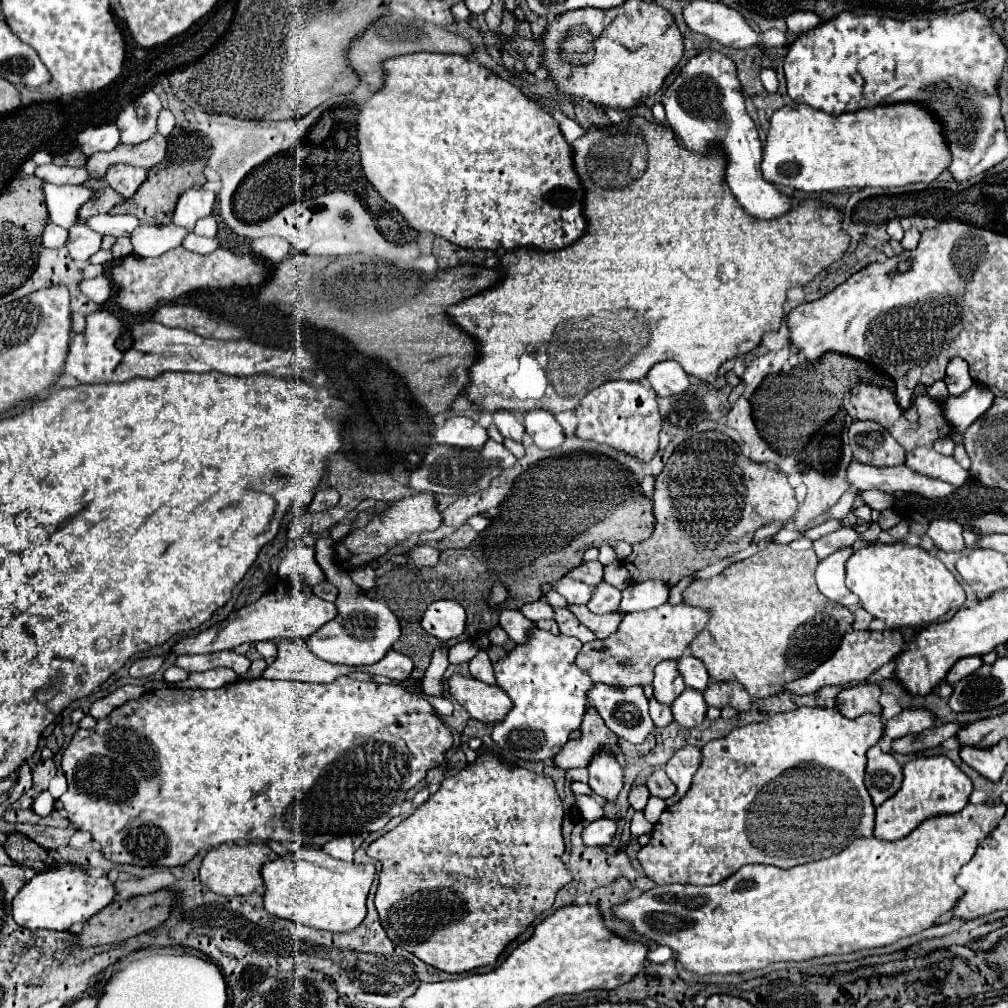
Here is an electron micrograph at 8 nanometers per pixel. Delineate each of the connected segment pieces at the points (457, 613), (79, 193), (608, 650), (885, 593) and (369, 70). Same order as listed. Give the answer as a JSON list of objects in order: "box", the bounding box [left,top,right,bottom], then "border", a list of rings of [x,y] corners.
[{"box":[422,600,466,642],"border":[[[456,600],[432,602],[424,612],[422,628],[442,642],[458,638],[466,630],[466,612]]]},{"box":[44,184,96,230],"border":[[[44,184],[44,196],[46,196],[50,222],[70,230],[78,222],[78,210],[96,196],[96,190],[84,184],[76,186]]]},{"box":[576,604,708,686],"border":[[[662,604],[644,612],[630,612],[622,618],[618,630],[606,640],[594,640],[582,646],[576,664],[584,670],[592,682],[602,682],[610,686],[646,686],[652,684],[652,674],[656,664],[662,660],[680,658],[690,642],[708,624],[708,610],[680,604]]]},{"box":[846,542,966,628],"border":[[[906,542],[864,544],[862,548],[858,548],[846,562],[846,586],[860,598],[864,610],[868,610],[874,618],[884,620],[888,628],[902,628],[902,626],[924,628],[944,618],[948,610],[960,608],[966,600],[960,582],[936,556],[926,552],[922,546],[910,546]]]},{"box":[348,14,474,92],"border":[[[388,14],[374,22],[358,40],[352,42],[352,48],[348,52],[352,68],[360,74],[364,82],[370,84],[370,88],[376,92],[380,86],[384,86],[384,62],[388,58],[414,54],[414,52],[440,52],[440,54],[462,54],[470,56],[474,54],[474,44],[458,34],[448,32],[446,28],[440,28],[436,24],[420,22],[420,20],[406,20],[398,14]]]}]

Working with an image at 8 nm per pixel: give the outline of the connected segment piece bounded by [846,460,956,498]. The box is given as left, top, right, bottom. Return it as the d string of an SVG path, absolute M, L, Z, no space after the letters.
M852 460L846 470L846 482L852 492L880 490L892 494L896 490L902 490L902 492L916 492L924 498L944 498L956 490L946 482L924 478L906 466L876 468L876 466L860 464L856 460Z

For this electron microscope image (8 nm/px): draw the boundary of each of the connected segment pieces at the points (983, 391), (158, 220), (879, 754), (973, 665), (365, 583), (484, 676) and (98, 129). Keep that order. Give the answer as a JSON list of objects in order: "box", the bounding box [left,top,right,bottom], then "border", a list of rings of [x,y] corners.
[{"box":[942,384,994,434],"border":[[[974,384],[970,390],[966,390],[966,394],[948,396],[942,404],[942,410],[952,426],[952,434],[964,434],[966,428],[976,422],[976,418],[988,412],[992,402],[994,392],[980,384]]]},{"box":[112,156,208,224],"border":[[[208,156],[200,158],[200,160],[182,160],[182,162],[174,162],[174,160],[164,160],[160,164],[156,164],[154,168],[148,170],[148,178],[146,182],[138,188],[138,192],[126,200],[124,204],[116,206],[112,210],[112,214],[134,214],[138,216],[138,220],[142,224],[170,224],[172,220],[172,212],[174,206],[180,198],[180,194],[184,194],[188,188],[202,188],[206,178],[204,178],[204,168],[208,164]]]},{"box":[866,746,902,806],"border":[[[872,746],[868,750],[868,766],[866,766],[866,788],[872,796],[874,806],[880,806],[884,800],[894,796],[902,786],[902,766],[896,762],[892,754],[880,750],[880,746]]]},{"box":[946,656,982,684],"border":[[[972,656],[972,658],[960,658],[954,666],[952,666],[952,670],[946,674],[946,680],[950,682],[950,684],[956,684],[958,680],[962,680],[964,676],[968,676],[968,674],[972,674],[976,668],[980,668],[982,666],[982,658],[976,658],[976,656]]]},{"box":[350,566,376,590],"border":[[[362,566],[358,570],[350,572],[350,578],[362,588],[362,590],[374,590],[376,588],[376,572],[372,566]]]},{"box":[470,650,494,684],"border":[[[480,650],[472,660],[470,660],[470,674],[480,680],[480,682],[486,682],[486,684],[494,684],[494,668],[492,668],[492,662],[488,658],[488,654],[484,650]]]},{"box":[78,124,120,156],"border":[[[114,124],[92,126],[92,128],[78,134],[78,144],[86,156],[92,156],[96,152],[116,148],[120,144],[120,132]]]}]

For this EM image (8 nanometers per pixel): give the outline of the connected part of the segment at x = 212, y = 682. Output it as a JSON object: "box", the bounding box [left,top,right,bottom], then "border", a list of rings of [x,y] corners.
{"box":[178,668,236,688],"border":[[[212,668],[200,674],[190,674],[184,682],[178,682],[180,688],[222,688],[226,684],[232,684],[236,680],[236,672],[230,668]]]}

